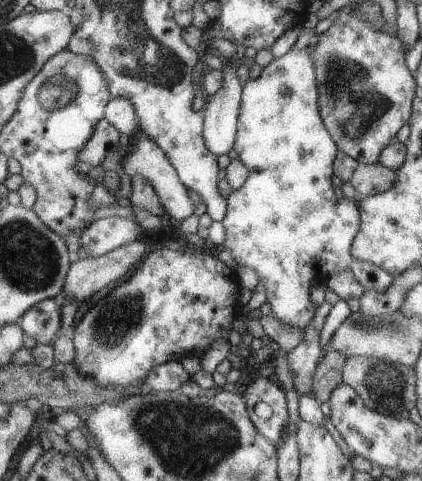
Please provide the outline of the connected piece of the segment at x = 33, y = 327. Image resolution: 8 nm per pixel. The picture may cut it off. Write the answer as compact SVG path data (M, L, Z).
M55 298L34 304L17 322L22 331L40 345L48 344L58 337L61 323L61 311Z

